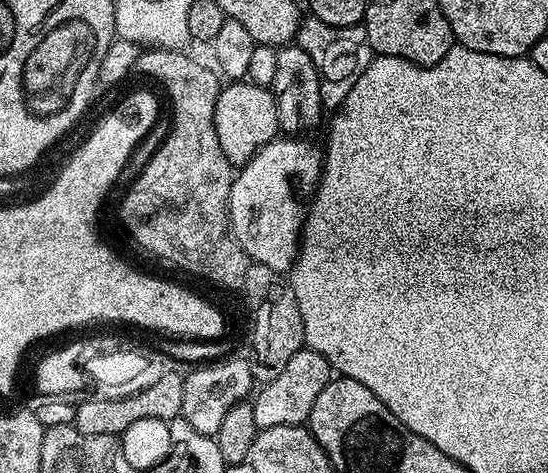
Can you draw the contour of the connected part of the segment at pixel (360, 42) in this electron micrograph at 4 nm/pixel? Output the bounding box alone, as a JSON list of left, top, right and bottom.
[295,17,375,110]

